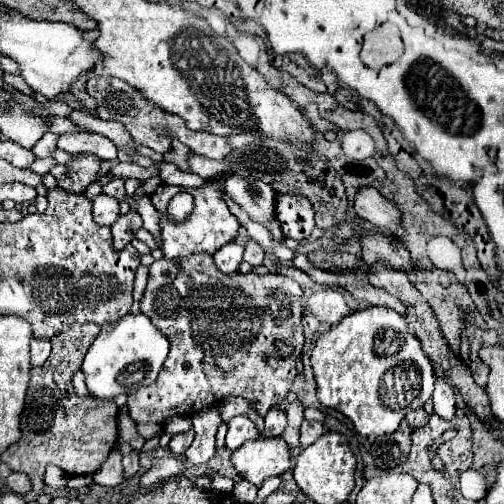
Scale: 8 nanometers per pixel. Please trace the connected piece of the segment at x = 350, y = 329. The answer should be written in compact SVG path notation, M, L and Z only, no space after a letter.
M371 306L367 310L351 312L337 326L323 332L317 338L315 348L311 352L311 366L317 380L319 402L347 416L361 436L371 436L371 434L381 436L395 432L399 428L399 422L407 416L407 412L421 408L431 398L435 382L431 360L425 356L421 342L407 330L403 316L381 306Z

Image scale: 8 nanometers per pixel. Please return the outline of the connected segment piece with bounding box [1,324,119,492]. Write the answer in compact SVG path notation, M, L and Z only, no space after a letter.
M73 324L65 328L61 334L51 338L51 362L39 368L31 368L25 408L21 414L21 438L1 454L1 462L9 464L9 468L13 470L29 474L35 492L41 492L45 488L45 466L53 464L69 476L93 474L95 470L99 470L117 442L119 408L115 406L115 402L81 398L75 394L71 384L71 378L81 370L85 352L89 350L97 332L99 326L95 324Z

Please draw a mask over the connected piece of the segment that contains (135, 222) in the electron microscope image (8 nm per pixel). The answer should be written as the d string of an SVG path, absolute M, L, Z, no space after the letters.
M129 210L127 214L119 216L119 220L111 226L113 232L113 246L115 248L123 248L125 244L129 244L135 238L135 232L143 226L141 216L135 210Z

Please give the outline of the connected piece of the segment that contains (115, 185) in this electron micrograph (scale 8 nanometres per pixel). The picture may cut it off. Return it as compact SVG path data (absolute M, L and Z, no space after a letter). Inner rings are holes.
M113 178L111 182L107 182L103 186L103 192L117 198L117 200L125 200L127 194L125 194L125 180L123 178Z

